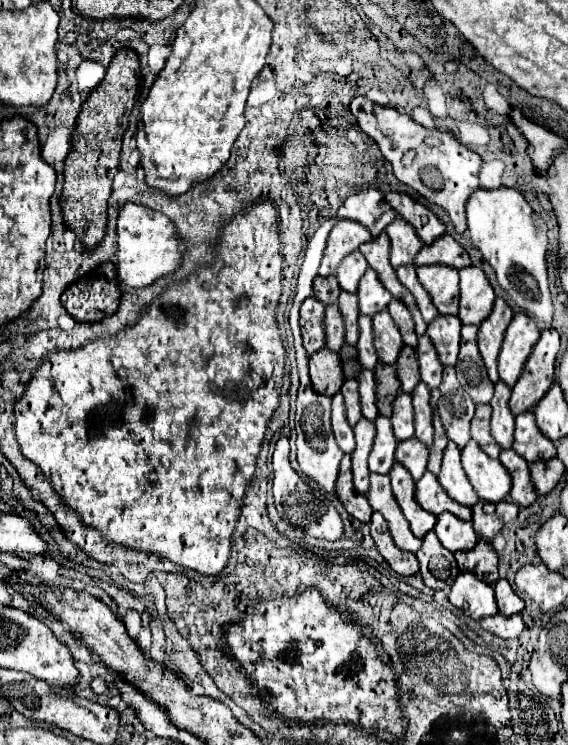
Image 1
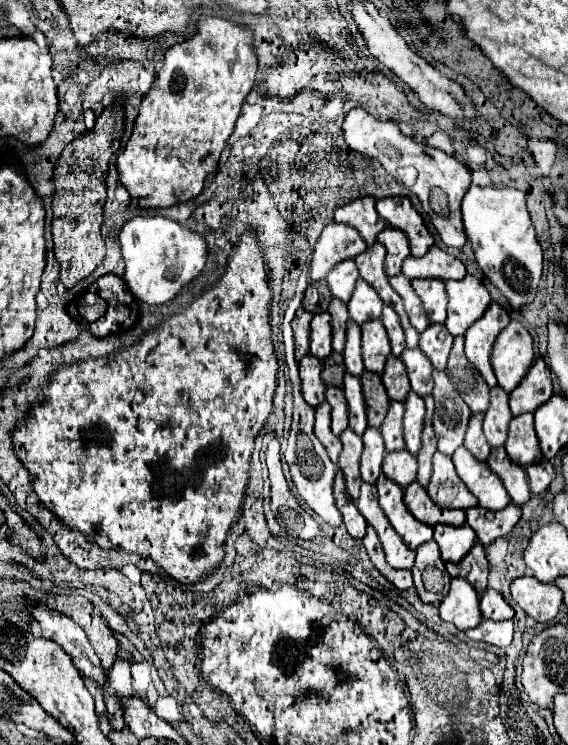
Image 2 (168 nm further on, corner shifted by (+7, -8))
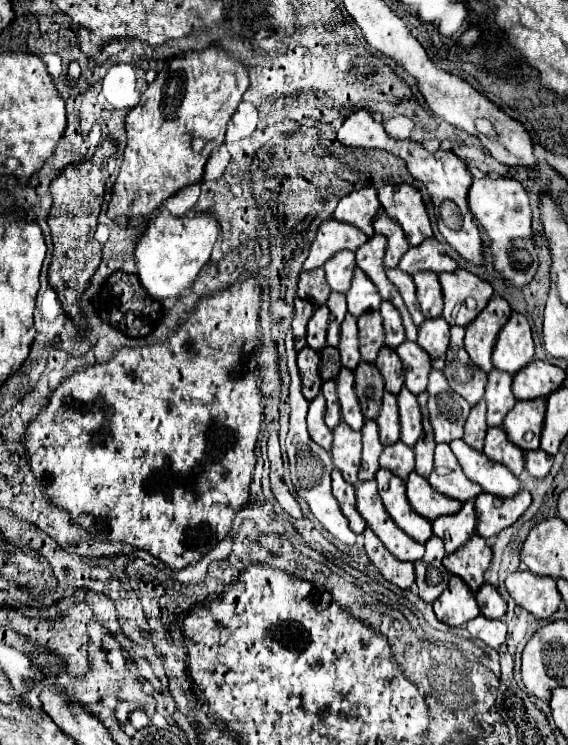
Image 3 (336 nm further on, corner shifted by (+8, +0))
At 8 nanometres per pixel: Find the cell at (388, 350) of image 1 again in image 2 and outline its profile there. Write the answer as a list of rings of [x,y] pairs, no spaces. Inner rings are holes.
[[[369,320],[361,326],[363,330],[363,362],[365,368],[371,372],[381,374],[385,368],[385,360],[391,354],[389,336],[381,320]]]

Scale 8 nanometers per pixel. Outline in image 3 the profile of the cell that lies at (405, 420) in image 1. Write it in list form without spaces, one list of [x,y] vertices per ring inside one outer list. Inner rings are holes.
[[[384,392],[382,408],[376,418],[378,430],[380,430],[380,442],[384,446],[390,446],[400,440],[400,420],[398,420],[398,404],[396,396],[390,392]]]

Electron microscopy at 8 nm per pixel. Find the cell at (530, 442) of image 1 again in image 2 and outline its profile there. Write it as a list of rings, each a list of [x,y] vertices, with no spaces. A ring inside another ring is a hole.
[[[521,414],[511,420],[505,450],[509,458],[521,466],[529,466],[533,462],[537,464],[543,460],[539,440],[533,430],[533,414]]]

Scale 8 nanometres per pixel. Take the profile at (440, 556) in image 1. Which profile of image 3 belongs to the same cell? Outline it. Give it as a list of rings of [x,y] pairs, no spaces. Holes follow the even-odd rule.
[[[432,536],[426,542],[426,554],[424,558],[416,560],[416,586],[418,586],[418,596],[424,602],[434,602],[448,586],[450,572],[442,566],[442,558],[446,556],[444,552],[444,542],[438,536]]]

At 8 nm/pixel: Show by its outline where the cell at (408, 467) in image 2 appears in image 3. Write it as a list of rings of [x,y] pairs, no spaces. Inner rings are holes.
[[[404,442],[386,446],[380,456],[380,466],[394,472],[398,478],[406,480],[408,474],[414,470],[414,452]]]

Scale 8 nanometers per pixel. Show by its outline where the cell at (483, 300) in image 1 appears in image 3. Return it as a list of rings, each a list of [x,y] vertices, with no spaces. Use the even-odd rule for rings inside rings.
[[[454,270],[454,272],[442,272],[440,276],[442,294],[444,294],[444,320],[454,326],[466,326],[470,324],[480,310],[486,308],[492,286],[478,276],[470,274],[468,270]]]

